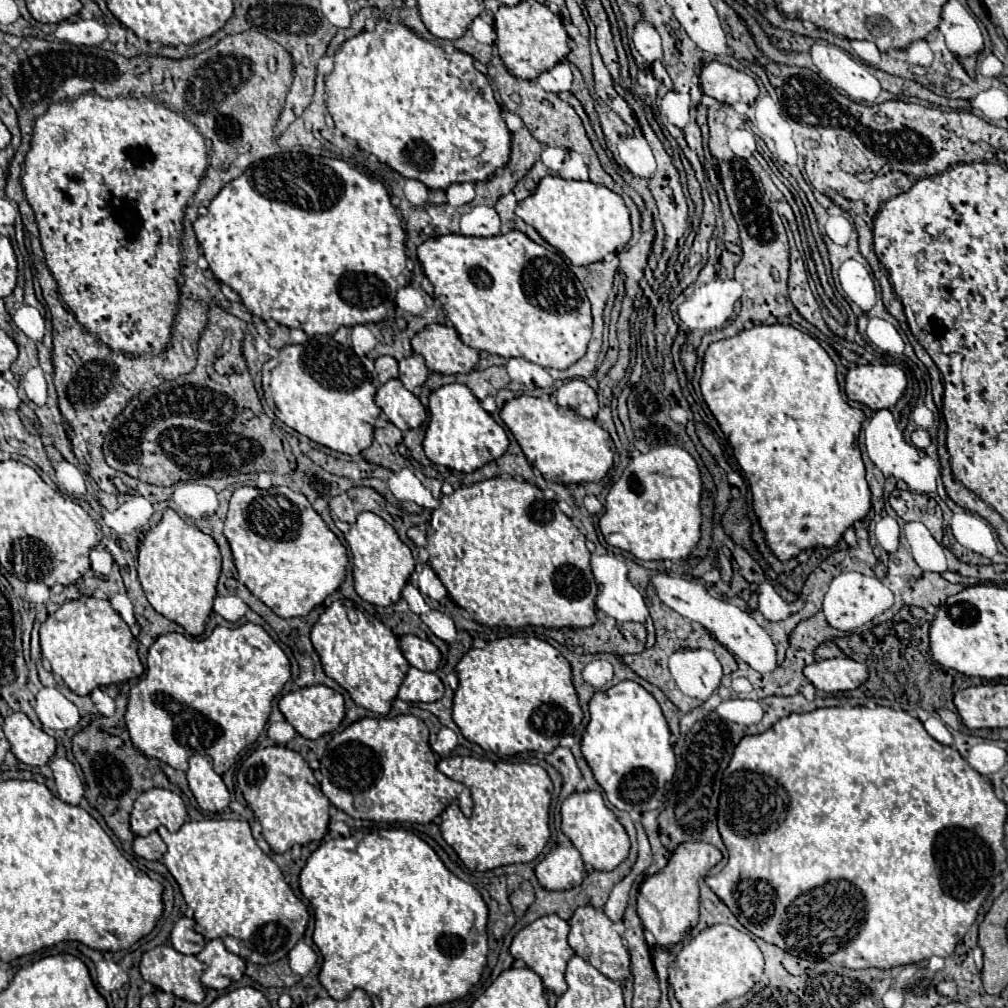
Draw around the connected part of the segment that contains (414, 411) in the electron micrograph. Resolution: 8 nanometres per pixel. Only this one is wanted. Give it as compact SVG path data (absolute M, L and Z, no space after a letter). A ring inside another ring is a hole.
M389 380L385 382L377 394L375 394L375 404L383 410L387 420L395 424L399 430L411 430L417 428L425 422L427 412L419 398L411 394L401 380Z

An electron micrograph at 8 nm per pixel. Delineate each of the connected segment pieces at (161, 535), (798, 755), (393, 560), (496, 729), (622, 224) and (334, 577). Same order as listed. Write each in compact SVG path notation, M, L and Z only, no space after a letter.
M167 508L161 522L145 534L139 546L137 572L149 604L161 616L179 624L193 638L203 634L205 620L213 610L215 586L221 572L221 554L211 536L187 524L175 510Z
M878 705L817 708L807 714L789 714L763 734L745 736L735 746L735 754L723 772L719 798L719 832L729 850L729 862L719 874L707 876L705 882L751 934L807 960L829 960L847 968L893 968L931 956L943 958L955 950L975 922L979 906L1001 874L1001 864L1007 858L1003 846L1005 818L1007 806L995 796L993 786L955 748L933 740L909 712Z
M361 512L357 516L357 522L345 534L345 540L353 554L355 592L365 602L375 606L395 604L401 598L401 590L405 588L411 572L415 570L415 560L411 556L409 546L397 536L391 524L387 524L373 512Z
M505 636L493 642L487 642L485 648L471 648L455 666L459 686L453 698L453 720L459 726L461 734L479 744L483 750L497 756L511 756L527 750L551 752L559 738L573 734L581 724L583 712L577 702L577 694L571 682L571 666L551 644L539 638L527 636Z
M545 176L537 184L535 192L517 204L515 214L523 222L533 226L545 242L549 242L553 248L563 252L571 260L573 266L589 266L591 262L599 262L599 260L603 260L603 256L617 252L619 246L625 246L631 240L629 210L623 204L623 198L619 194L615 194L613 190L609 190L607 186L593 184L589 180L577 182L577 180L563 180L559 176Z
M253 486L237 488L229 500L225 538L233 552L239 582L243 582L253 596L257 596L281 618L307 616L317 604L321 604L329 594L333 594L345 578L349 562L345 546L327 528L323 518L311 508L311 502L303 494L293 492L287 486L271 486L269 490Z

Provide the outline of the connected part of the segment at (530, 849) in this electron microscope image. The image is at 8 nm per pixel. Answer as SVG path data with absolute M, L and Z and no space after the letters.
M471 756L441 758L437 770L471 788L473 814L467 818L459 808L441 814L441 834L469 870L493 870L505 864L535 860L549 842L549 804L553 784L539 764L513 764L477 760Z

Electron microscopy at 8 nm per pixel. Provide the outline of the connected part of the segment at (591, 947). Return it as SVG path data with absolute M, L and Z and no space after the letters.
M581 906L575 910L573 918L569 920L571 932L569 932L569 946L575 950L575 954L583 960L587 960L591 966L595 966L603 976L611 978L613 982L623 982L631 978L631 960L629 952L623 944L623 938L615 930L613 922L593 906Z

